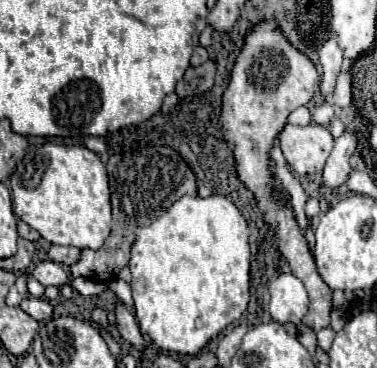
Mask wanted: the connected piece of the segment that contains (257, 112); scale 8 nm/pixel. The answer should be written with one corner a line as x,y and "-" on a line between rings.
273,18
269,22
259,22
249,30
245,36
241,54
237,54
237,62
231,70
229,86
223,94
223,106
221,106
221,134
225,134
225,142
229,142
229,148
233,150
237,176
241,182
253,192
257,206
263,214
263,220
275,230
275,240
279,252
289,262
291,272
303,282
309,294
309,312
305,318
297,324
297,328
311,328
315,332
331,326
331,310
333,310
333,292
331,288
321,280
313,254
307,246
305,234
299,228
299,222
295,218
293,208
289,208
281,198
275,196
277,190
273,190
273,172
271,172
271,148
281,134
281,130
287,124
287,116
299,108
305,106
317,88
319,72
313,64
313,60
299,52
295,46
289,44
285,34
273,26

